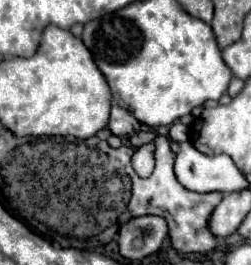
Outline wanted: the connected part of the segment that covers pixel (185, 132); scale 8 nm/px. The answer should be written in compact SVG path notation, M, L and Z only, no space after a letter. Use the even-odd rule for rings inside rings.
M173 123L171 125L171 129L169 129L169 137L173 139L173 141L187 141L189 139L189 127L187 125L183 125L183 123Z

